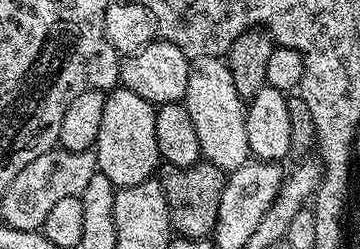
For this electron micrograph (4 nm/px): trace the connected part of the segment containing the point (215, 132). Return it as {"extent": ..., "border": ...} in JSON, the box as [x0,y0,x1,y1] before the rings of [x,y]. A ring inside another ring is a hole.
{"extent":[183,57,252,171],"border":[[[197,57],[188,66],[188,82],[183,102],[190,111],[194,131],[198,131],[200,155],[211,165],[231,171],[242,167],[252,157],[246,139],[246,102],[238,95],[227,60],[219,57]]]}

